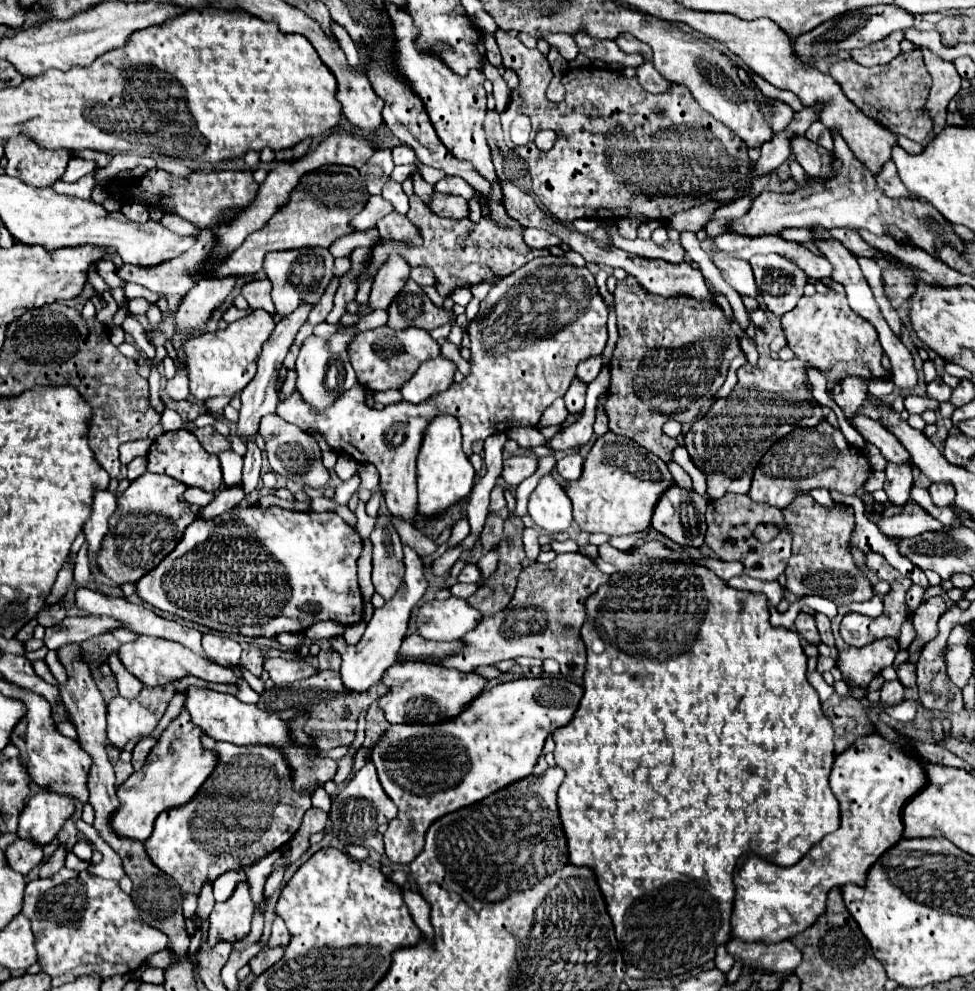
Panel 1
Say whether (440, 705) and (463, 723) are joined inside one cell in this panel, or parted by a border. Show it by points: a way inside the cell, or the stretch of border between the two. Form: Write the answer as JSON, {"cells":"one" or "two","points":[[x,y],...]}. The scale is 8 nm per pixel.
{"cells":"two","points":[[392,724],[433,724],[438,722],[438,720],[450,719],[450,716],[458,714],[460,710],[463,710],[484,690]]}

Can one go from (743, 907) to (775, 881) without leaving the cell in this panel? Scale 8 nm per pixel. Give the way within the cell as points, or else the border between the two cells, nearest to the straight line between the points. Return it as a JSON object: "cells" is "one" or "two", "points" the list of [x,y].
{"cells":"one","points":[[760,905],[782,897]]}

